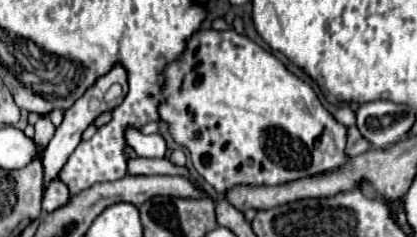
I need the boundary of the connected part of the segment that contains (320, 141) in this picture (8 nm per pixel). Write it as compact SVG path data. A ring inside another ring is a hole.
M199 30L189 40L181 60L165 70L159 118L169 124L175 142L189 150L193 168L217 196L225 196L227 188L239 184L275 186L301 180L303 176L319 176L319 172L343 168L351 160L345 152L347 128L331 116L311 84L291 74L273 54L235 30ZM215 62L225 62L227 66L215 74Z

